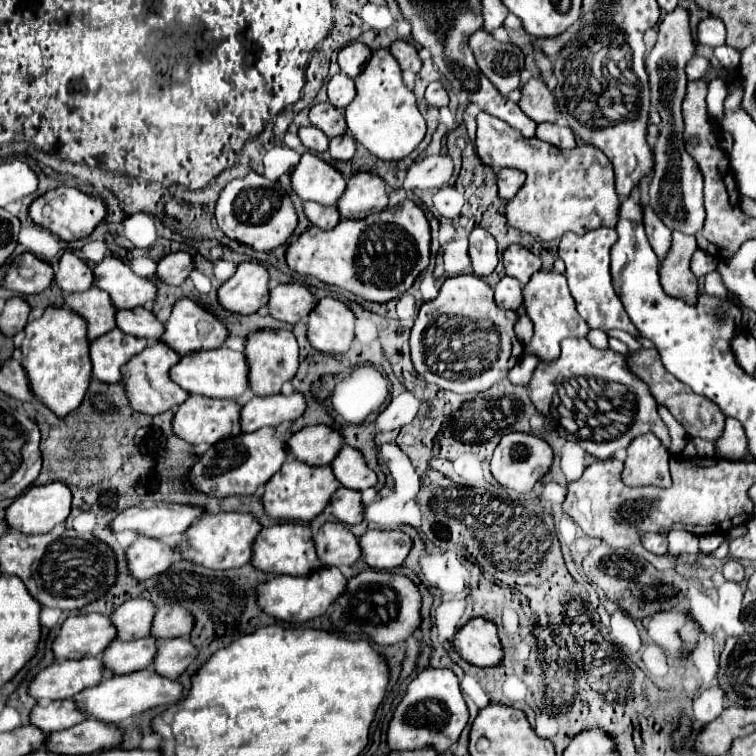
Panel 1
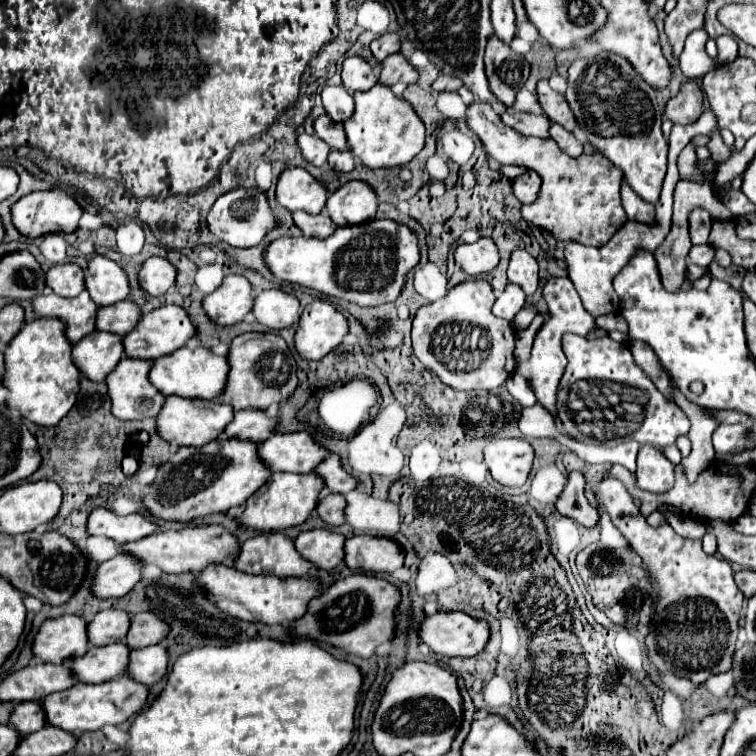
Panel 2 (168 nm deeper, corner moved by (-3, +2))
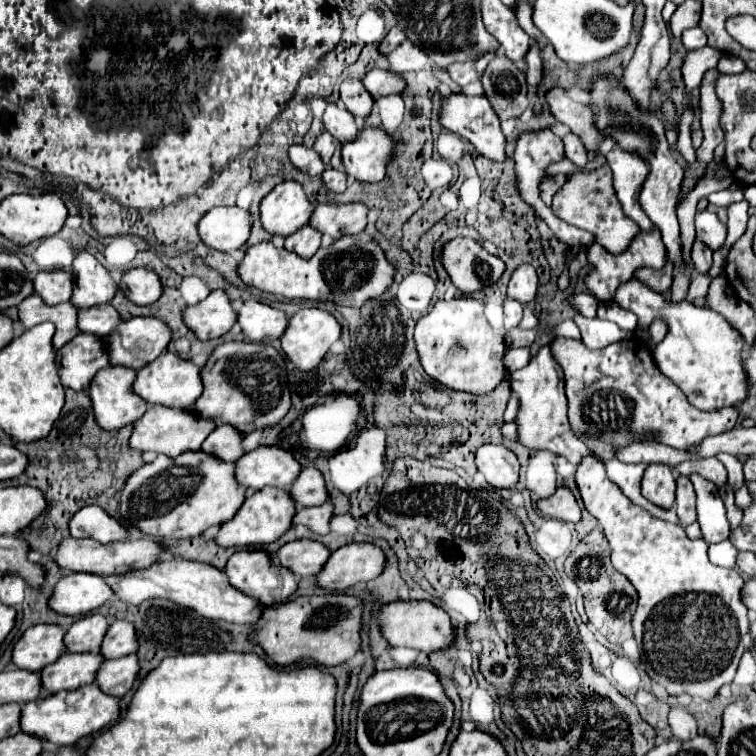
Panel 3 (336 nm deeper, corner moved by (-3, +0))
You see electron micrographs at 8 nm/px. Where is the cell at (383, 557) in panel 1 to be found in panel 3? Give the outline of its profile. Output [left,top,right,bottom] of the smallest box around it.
[317,543,385,591]

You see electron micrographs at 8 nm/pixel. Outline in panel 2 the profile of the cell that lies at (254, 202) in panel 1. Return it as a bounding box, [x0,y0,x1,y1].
[207,189,275,247]

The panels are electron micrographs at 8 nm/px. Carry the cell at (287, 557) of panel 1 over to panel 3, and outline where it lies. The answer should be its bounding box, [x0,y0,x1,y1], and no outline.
[225,549,297,607]

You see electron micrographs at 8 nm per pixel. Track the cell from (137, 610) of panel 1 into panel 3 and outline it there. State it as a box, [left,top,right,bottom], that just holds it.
[65,613,109,653]

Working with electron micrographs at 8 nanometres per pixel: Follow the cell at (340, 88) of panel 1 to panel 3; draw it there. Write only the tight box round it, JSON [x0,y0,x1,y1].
[323,103,359,143]

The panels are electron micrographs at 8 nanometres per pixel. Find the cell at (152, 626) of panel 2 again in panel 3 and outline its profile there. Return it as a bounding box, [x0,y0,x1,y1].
[101,621,139,659]

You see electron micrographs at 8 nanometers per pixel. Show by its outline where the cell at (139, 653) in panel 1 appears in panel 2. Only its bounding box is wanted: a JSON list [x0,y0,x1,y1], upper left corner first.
[67,643,129,683]

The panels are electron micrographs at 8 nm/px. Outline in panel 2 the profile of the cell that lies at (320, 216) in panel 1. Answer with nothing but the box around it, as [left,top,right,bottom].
[293,211,335,239]

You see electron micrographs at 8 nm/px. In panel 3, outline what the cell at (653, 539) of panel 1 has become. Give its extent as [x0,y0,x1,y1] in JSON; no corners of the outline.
[575,459,749,699]

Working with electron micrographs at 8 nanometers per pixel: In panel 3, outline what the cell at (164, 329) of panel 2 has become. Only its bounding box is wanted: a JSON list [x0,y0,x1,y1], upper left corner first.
[105,317,171,371]

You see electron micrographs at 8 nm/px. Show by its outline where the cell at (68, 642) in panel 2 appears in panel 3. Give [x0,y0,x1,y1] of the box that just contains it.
[13,623,67,671]

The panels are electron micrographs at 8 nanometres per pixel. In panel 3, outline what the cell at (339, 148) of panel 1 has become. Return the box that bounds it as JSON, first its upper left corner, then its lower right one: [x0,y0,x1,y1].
[321,167,347,193]

